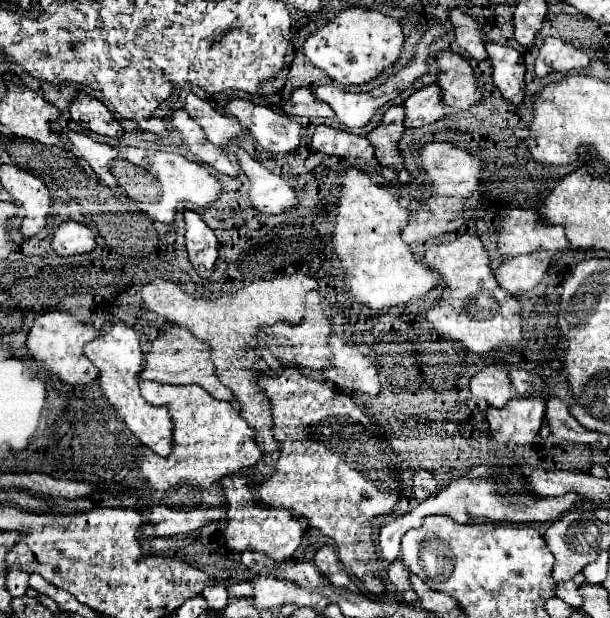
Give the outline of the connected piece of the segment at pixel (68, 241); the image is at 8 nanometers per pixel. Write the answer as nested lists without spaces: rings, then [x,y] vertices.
[[[63,222],[53,238],[53,250],[59,256],[75,256],[75,254],[87,254],[93,252],[97,246],[95,232],[83,224],[77,222]]]

